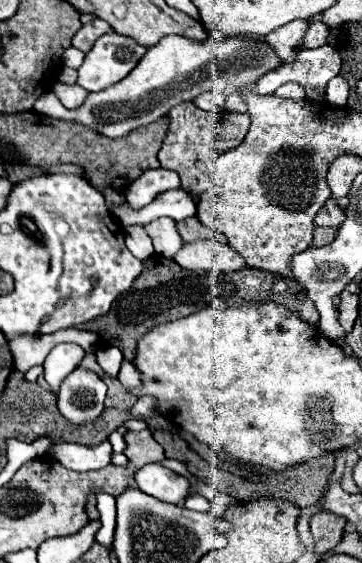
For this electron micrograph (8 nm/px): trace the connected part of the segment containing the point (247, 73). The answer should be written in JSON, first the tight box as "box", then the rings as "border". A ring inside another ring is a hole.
{"box":[33,36,281,138],"border":[[[165,36],[155,46],[147,48],[145,56],[139,60],[135,70],[131,70],[127,78],[123,78],[119,84],[113,84],[111,88],[89,94],[79,108],[65,108],[53,92],[43,94],[33,108],[39,114],[87,126],[107,138],[123,138],[129,132],[159,120],[173,106],[185,100],[193,100],[195,96],[207,90],[225,94],[229,112],[245,112],[247,104],[239,94],[241,88],[251,82],[257,82],[265,72],[277,68],[279,64],[281,60],[275,56],[275,52],[271,52],[265,38],[259,36],[233,36],[225,40],[211,38],[205,44],[187,40],[183,36]]]}

